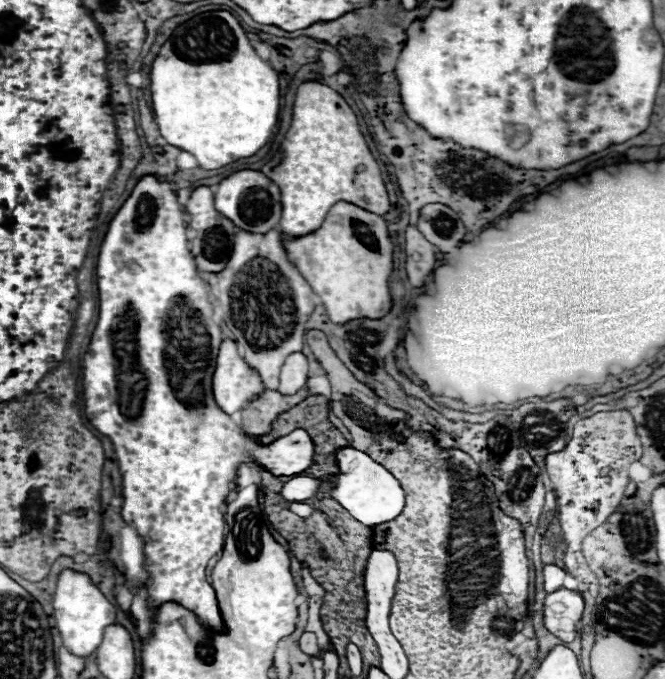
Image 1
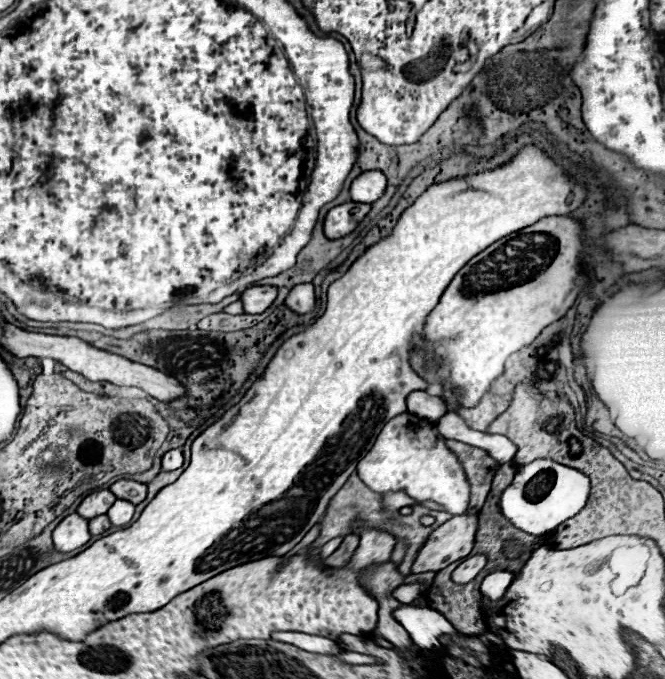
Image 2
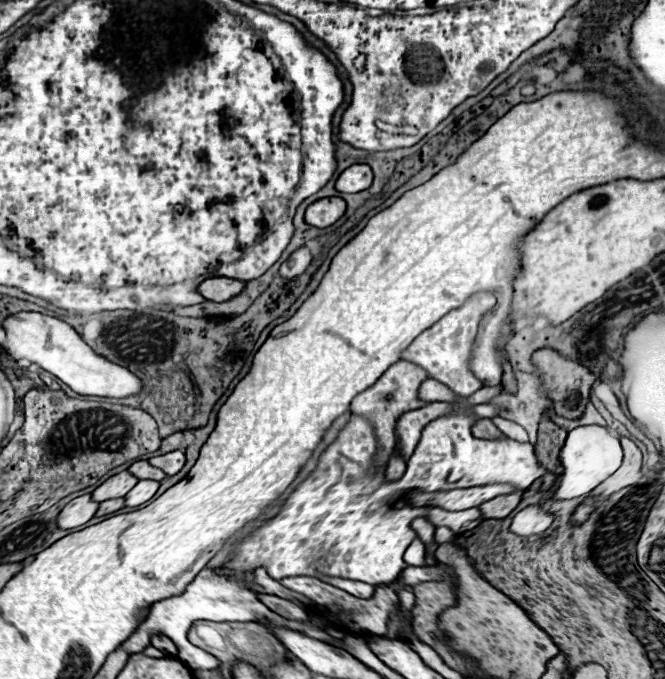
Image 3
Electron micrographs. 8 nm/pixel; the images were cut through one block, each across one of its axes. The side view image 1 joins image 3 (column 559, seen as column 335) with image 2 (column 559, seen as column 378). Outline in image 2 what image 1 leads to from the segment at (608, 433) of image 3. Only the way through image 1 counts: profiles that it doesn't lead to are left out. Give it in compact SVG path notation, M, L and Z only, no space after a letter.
M540 458L518 468L512 484L502 492L498 504L504 518L508 518L516 528L534 536L542 536L552 532L564 520L576 516L584 508L588 492L590 480L582 472L548 458Z

